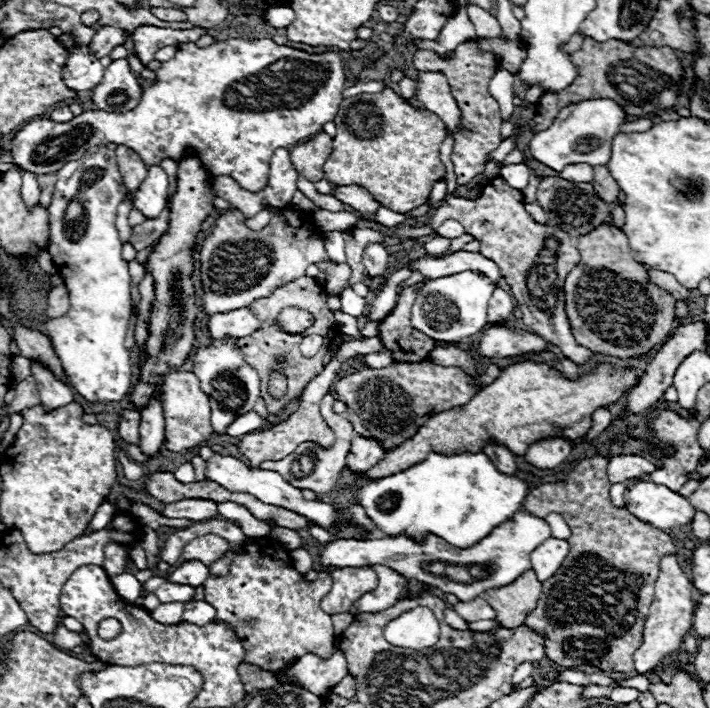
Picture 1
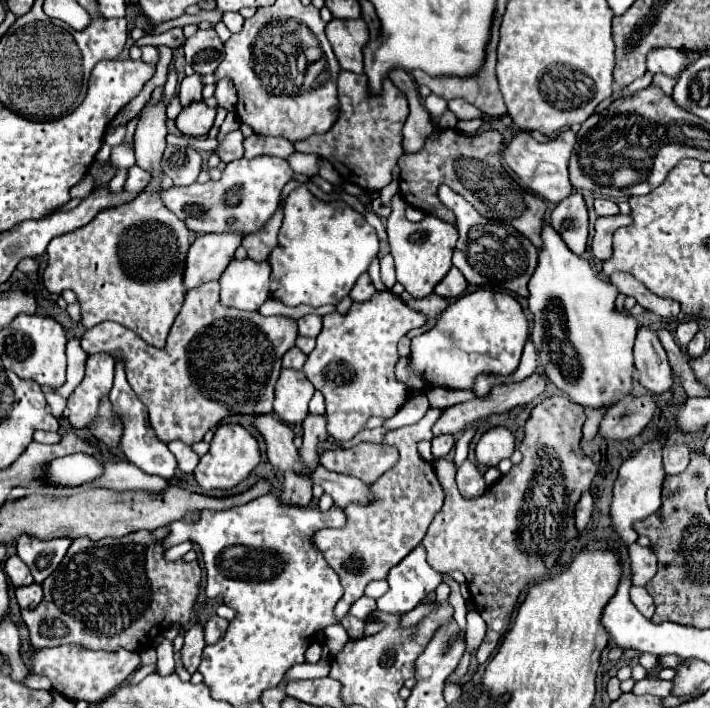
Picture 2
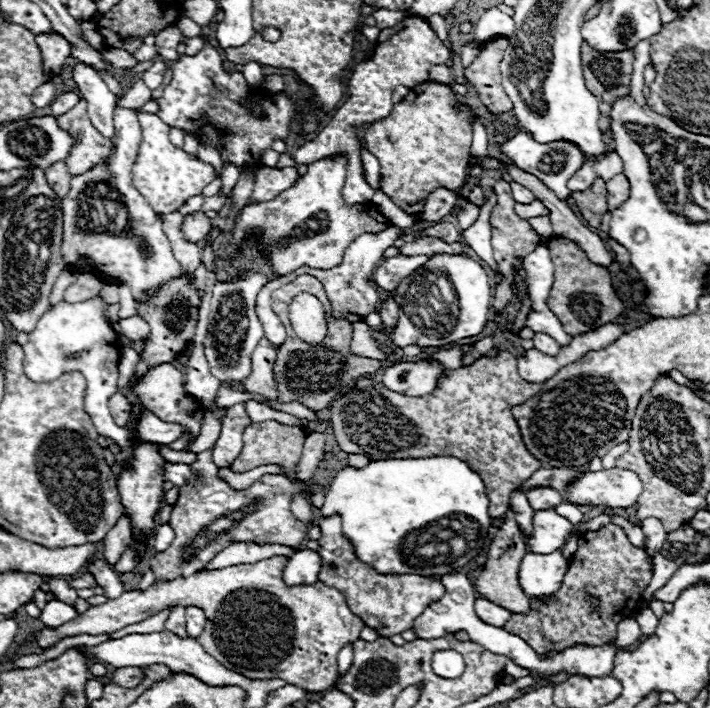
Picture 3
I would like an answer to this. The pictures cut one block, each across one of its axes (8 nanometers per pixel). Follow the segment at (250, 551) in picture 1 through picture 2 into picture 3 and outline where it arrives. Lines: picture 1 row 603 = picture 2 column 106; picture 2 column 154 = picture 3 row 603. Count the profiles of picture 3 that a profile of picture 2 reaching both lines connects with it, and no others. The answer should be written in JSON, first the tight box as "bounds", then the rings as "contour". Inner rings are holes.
{"bounds":[36,556,366,692],"contour":[[[272,556],[224,570],[200,570],[188,578],[150,586],[146,592],[124,592],[120,598],[94,606],[62,626],[44,626],[36,632],[36,642],[40,648],[52,648],[68,636],[110,634],[142,622],[154,612],[170,608],[170,604],[192,604],[202,608],[208,620],[198,642],[224,668],[248,678],[282,678],[308,692],[330,690],[336,682],[338,652],[346,644],[356,642],[366,624],[350,612],[344,594],[332,586],[322,582],[314,586],[286,586],[282,582],[284,566],[286,556]]]}

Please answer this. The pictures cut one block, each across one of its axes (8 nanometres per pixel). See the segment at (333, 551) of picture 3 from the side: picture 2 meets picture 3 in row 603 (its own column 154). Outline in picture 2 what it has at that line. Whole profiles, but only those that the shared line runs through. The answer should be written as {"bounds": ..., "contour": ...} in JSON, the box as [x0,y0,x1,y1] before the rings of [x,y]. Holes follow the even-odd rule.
{"bounds":[80,282,296,444],"contour":[[[208,282],[186,292],[184,306],[176,316],[174,326],[168,334],[168,342],[162,350],[146,344],[132,330],[116,322],[102,322],[86,330],[80,338],[82,350],[88,356],[106,352],[114,360],[124,362],[124,370],[128,382],[132,384],[132,390],[148,408],[150,426],[154,428],[156,436],[166,444],[174,440],[180,440],[184,444],[200,442],[208,430],[214,430],[218,422],[230,414],[270,414],[274,402],[274,384],[280,376],[282,356],[296,342],[296,320],[284,316],[264,318],[260,312],[224,308],[218,302],[218,292],[218,282]]]}

